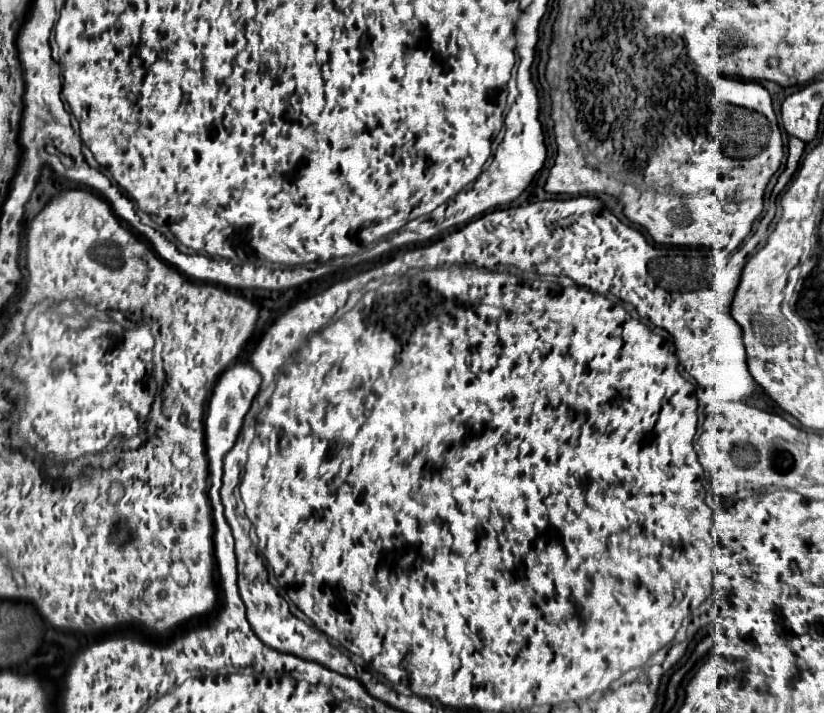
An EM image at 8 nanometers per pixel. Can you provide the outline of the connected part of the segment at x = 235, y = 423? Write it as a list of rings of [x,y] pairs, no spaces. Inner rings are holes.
[[[247,361],[235,363],[233,367],[229,367],[219,377],[219,381],[213,389],[209,407],[207,407],[207,417],[205,417],[205,441],[207,441],[211,477],[221,477],[223,475],[221,457],[225,455],[225,451],[229,451],[235,445],[235,441],[239,437],[239,431],[243,427],[243,417],[249,411],[255,395],[259,393],[259,387],[261,387],[261,375]],[[211,459],[215,459],[215,461],[211,461]]]

